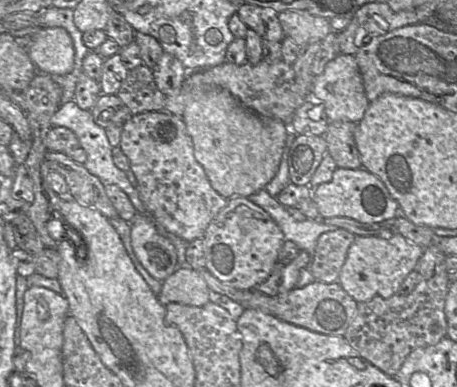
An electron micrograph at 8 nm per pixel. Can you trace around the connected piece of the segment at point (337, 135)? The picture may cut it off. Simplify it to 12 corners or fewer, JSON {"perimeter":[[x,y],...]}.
{"perimeter":[[329,121],[323,134],[337,167],[359,169],[357,123]]}

